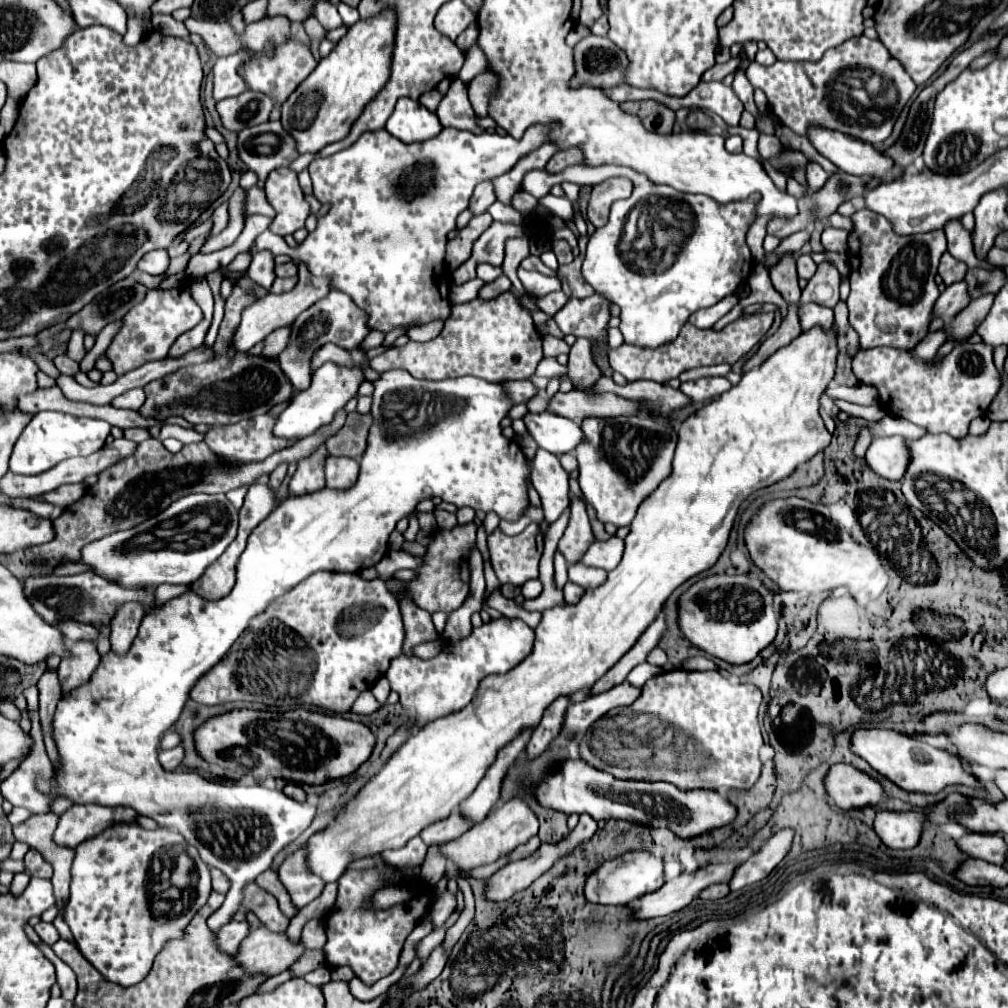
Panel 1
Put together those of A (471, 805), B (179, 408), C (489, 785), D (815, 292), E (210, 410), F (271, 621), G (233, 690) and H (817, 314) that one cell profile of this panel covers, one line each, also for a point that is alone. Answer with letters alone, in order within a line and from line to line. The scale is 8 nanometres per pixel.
A C
B E
D
F G
H

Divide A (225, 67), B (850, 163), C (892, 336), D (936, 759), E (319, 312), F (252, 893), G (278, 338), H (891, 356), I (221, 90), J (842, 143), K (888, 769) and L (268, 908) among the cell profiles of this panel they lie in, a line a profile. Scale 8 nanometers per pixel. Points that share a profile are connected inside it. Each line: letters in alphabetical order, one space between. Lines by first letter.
A I
B J
C
D K
E
F L
G
H

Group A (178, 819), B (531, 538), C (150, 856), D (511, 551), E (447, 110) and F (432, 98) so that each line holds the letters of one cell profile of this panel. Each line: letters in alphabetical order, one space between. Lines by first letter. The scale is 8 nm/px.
A
B D
C
E
F

